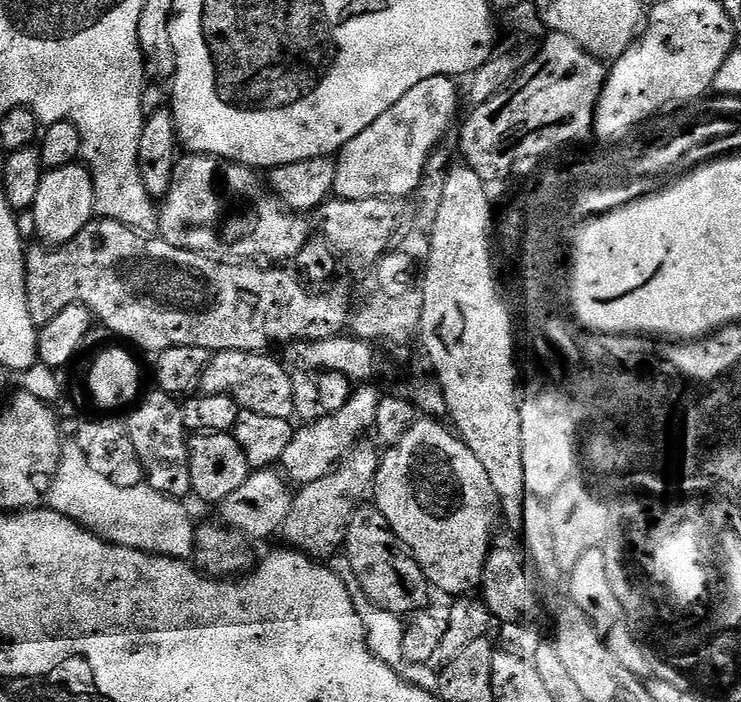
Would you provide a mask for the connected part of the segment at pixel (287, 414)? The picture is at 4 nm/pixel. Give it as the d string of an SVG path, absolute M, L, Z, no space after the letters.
M242 350L215 353L212 361L206 366L206 370L202 370L199 391L206 396L222 394L234 398L236 405L245 412L267 414L269 418L292 420L296 412L289 369L284 369L274 357L268 355L272 354Z

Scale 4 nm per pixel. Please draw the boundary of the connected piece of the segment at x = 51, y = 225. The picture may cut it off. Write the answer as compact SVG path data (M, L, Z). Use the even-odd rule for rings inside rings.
M80 162L47 169L30 216L45 245L59 246L70 242L96 216L96 191L91 172Z

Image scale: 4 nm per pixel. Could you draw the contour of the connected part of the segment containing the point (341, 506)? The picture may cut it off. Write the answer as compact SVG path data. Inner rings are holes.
M361 438L326 478L303 485L292 497L290 514L282 529L282 537L288 543L285 545L314 560L331 561L343 549L350 518L362 506L360 499L373 491L381 459L381 449L376 449L368 438Z

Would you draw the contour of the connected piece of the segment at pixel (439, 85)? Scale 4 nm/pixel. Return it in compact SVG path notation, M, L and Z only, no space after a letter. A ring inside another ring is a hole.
M451 76L426 78L414 90L406 90L382 118L378 118L358 138L341 148L335 157L336 177L333 193L342 200L366 198L408 198L424 177L428 157L445 139L452 115L456 112L456 84Z

